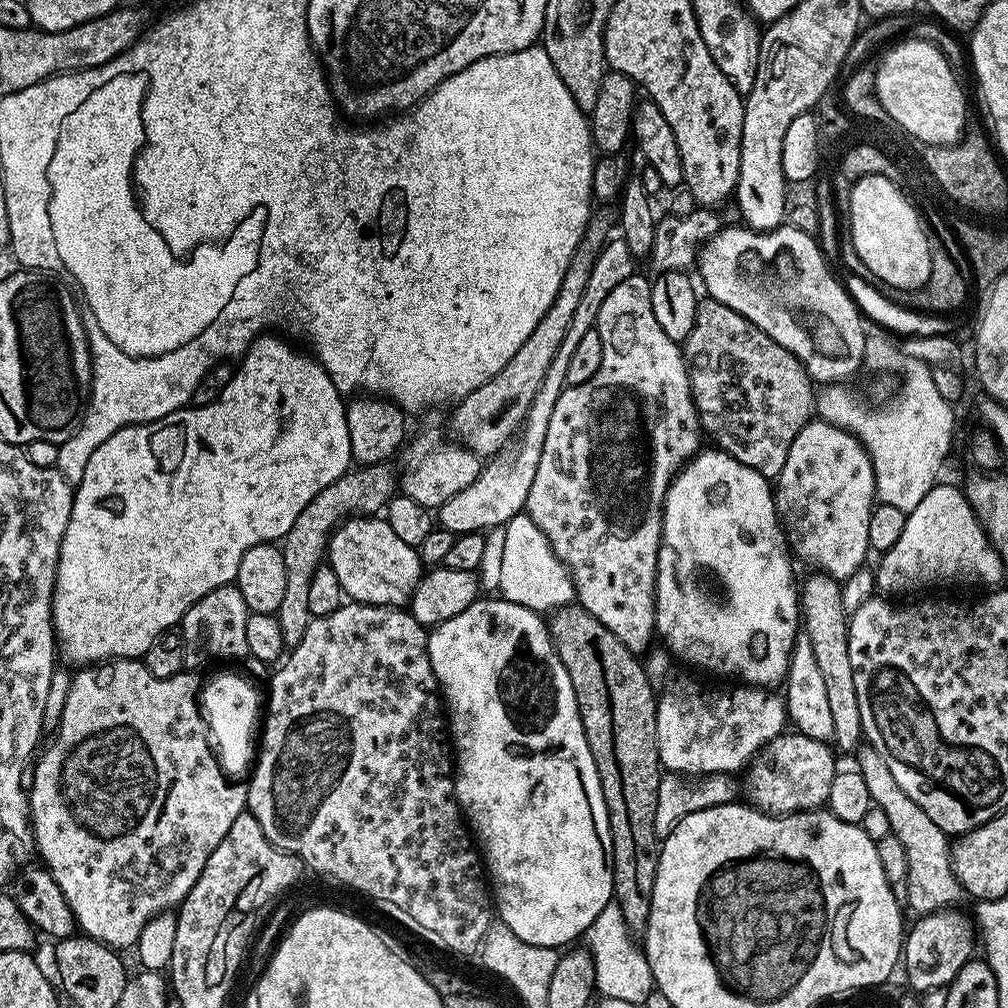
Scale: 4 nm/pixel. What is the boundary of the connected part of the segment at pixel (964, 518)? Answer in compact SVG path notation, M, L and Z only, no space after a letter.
M938 482L914 506L914 510L908 513L906 518L906 530L898 537L898 542L890 546L890 550L879 557L880 565L874 568L876 588L881 593L892 598L904 598L907 592L920 592L923 588L936 588L939 584L992 584L988 586L1000 586L1006 576L1006 570L1002 566L1002 558L998 550L988 541L988 535L984 533L984 527L980 519L974 514L968 497L959 487L952 484Z

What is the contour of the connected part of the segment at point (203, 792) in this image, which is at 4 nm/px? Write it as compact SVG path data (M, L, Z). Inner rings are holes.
M135 659L101 662L95 666L81 667L77 672L72 676L72 685L66 696L60 724L49 739L53 740L48 745L47 743L43 745L44 753L42 748L39 755L35 757L34 767L30 772L32 788L30 787L28 792L28 807L32 817L32 836L36 840L38 856L44 859L41 860L43 867L47 868L54 882L58 882L62 894L66 894L66 900L70 902L70 910L76 919L77 929L83 935L94 938L108 945L109 948L131 949L150 921L175 909L188 897L194 882L198 882L202 874L202 866L206 866L206 858L210 858L218 842L226 838L226 830L230 830L234 818L238 818L238 814L246 810L248 786L244 782L230 782L217 760L198 701L202 680L192 673L195 671L185 670L170 678L154 678L154 674L150 674L148 667L139 659Z

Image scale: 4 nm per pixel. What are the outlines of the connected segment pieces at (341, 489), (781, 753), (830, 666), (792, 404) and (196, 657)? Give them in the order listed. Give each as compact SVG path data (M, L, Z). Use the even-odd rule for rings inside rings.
M387 463L356 466L342 474L326 490L322 490L298 514L294 526L284 535L282 551L286 562L286 594L282 598L282 606L278 606L275 618L282 630L285 645L295 646L302 642L302 634L306 634L306 626L310 626L313 614L310 610L310 582L314 578L317 568L321 567L328 551L328 542L338 525L358 516L376 516L383 513L398 492L398 476L395 471L388 469Z
M788 735L775 736L748 765L748 777L743 777L742 784L746 789L746 796L749 796L747 799L761 812L807 812L827 805L830 782L834 782L834 774L838 771L837 753L833 745L809 736Z
M814 574L808 581L803 581L800 592L802 626L814 646L814 658L826 682L826 694L830 705L830 715L834 721L834 734L831 741L841 753L855 753L864 740L862 710L858 710L858 690L854 686L854 669L850 667L848 649L848 621L850 613L843 608L841 581L827 574ZM836 628L836 636L832 631Z
M701 299L696 306L694 330L682 342L682 351L688 365L688 377L692 387L692 400L700 415L700 426L712 435L713 445L732 455L735 460L758 470L758 474L776 478L786 463L791 443L798 432L814 416L814 381L802 362L790 350L778 346L758 326L754 326L742 314L722 306L722 302Z
M235 583L224 584L221 588L210 590L210 594L194 602L182 621L186 649L185 665L196 666L192 664L199 662L203 652L208 656L221 656L224 660L236 660L239 656L247 657L249 655L246 642L248 615L246 598L242 598Z

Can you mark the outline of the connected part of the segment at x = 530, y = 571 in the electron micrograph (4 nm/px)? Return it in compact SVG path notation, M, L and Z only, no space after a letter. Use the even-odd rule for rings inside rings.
M525 519L523 523L524 532L509 530L506 534L499 595L518 606L526 606L530 611L541 614L571 605L576 600L576 587L572 585L572 575L556 557L552 543L539 526L530 519Z

